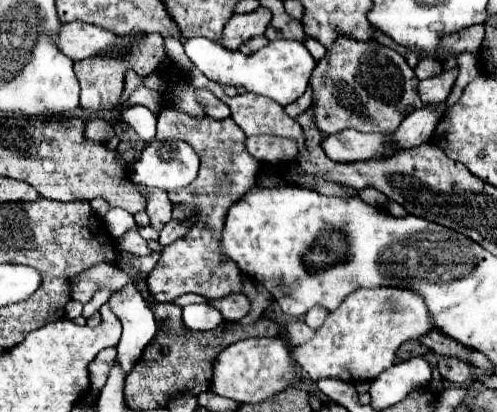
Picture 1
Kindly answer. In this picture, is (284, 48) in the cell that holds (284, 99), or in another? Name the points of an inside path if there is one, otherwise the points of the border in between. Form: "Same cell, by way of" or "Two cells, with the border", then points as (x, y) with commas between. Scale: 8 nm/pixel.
Same cell, by way of (274, 64)

